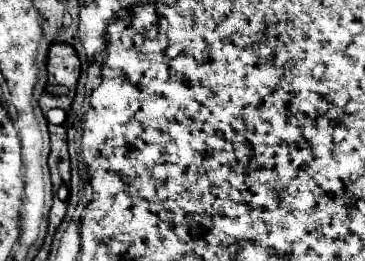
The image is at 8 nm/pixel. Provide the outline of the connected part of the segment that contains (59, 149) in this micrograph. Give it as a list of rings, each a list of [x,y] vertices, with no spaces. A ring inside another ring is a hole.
[[[50,125],[50,139],[52,139],[52,151],[50,151],[50,175],[52,185],[58,189],[60,185],[70,183],[70,159],[68,159],[68,147],[66,147],[66,125]]]

